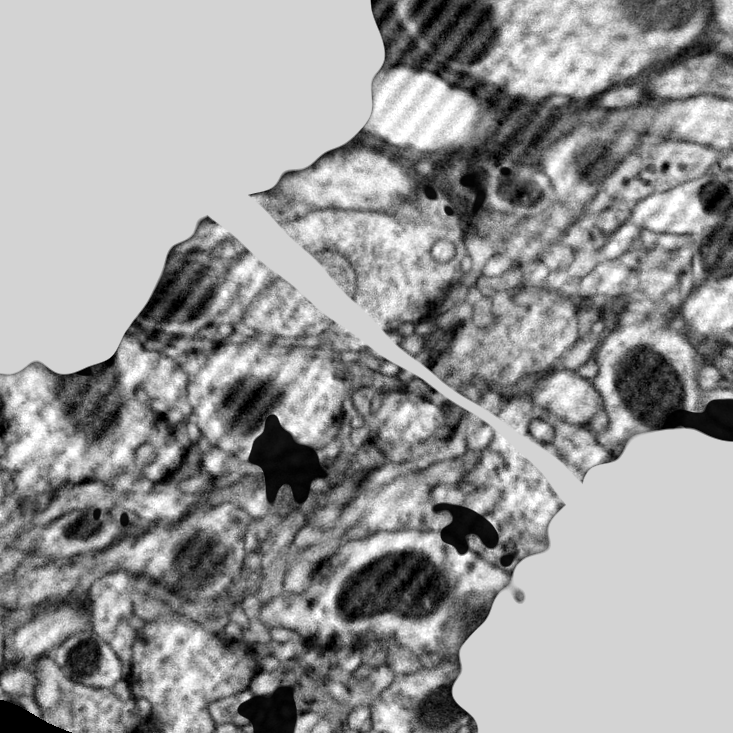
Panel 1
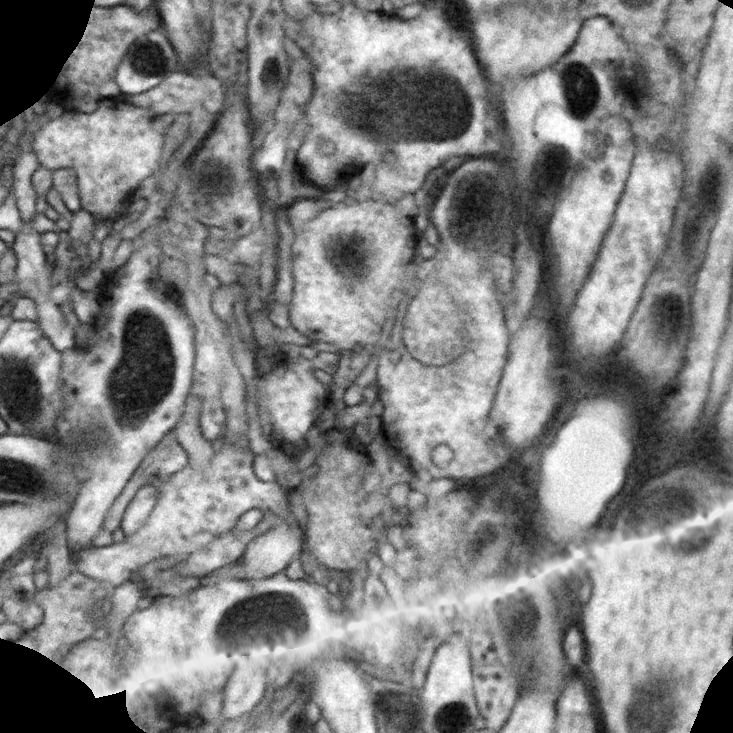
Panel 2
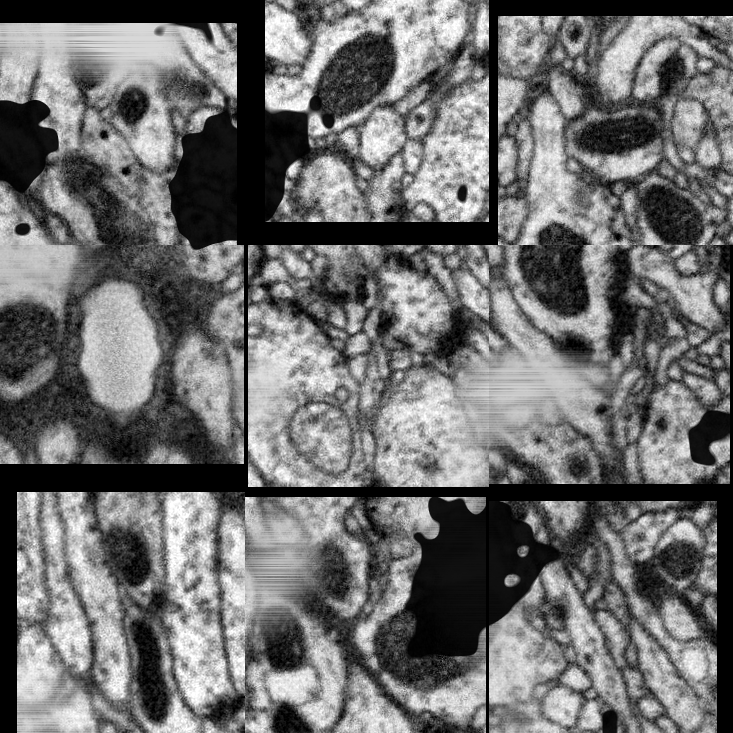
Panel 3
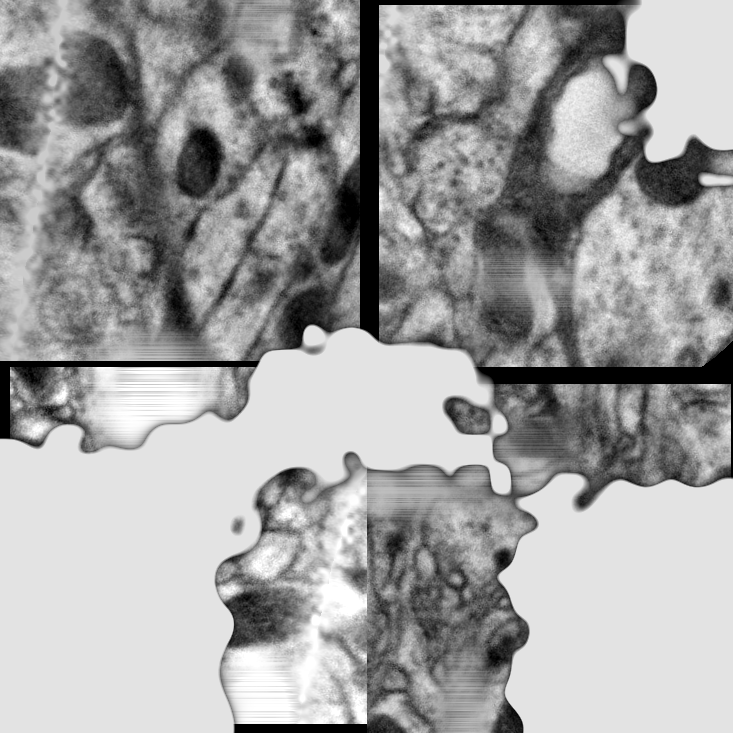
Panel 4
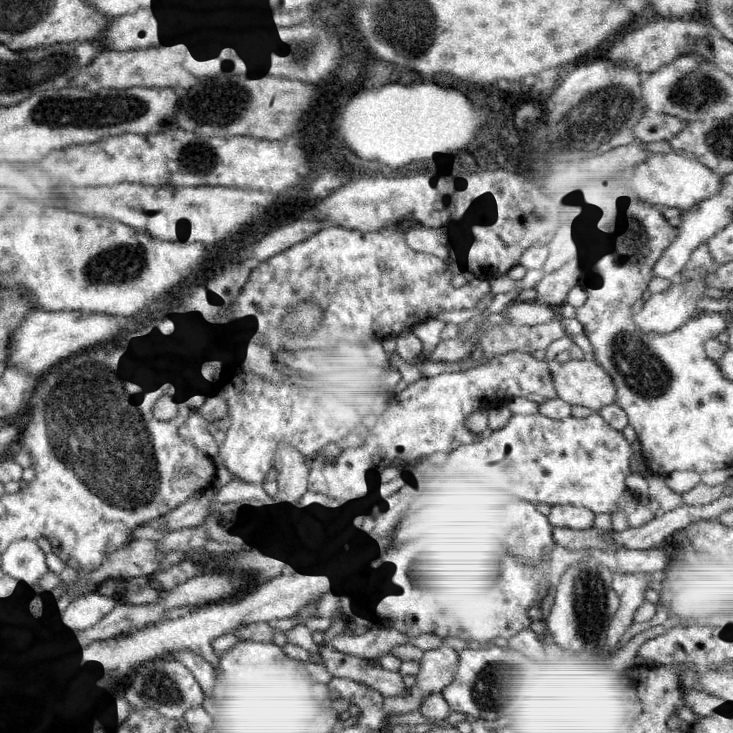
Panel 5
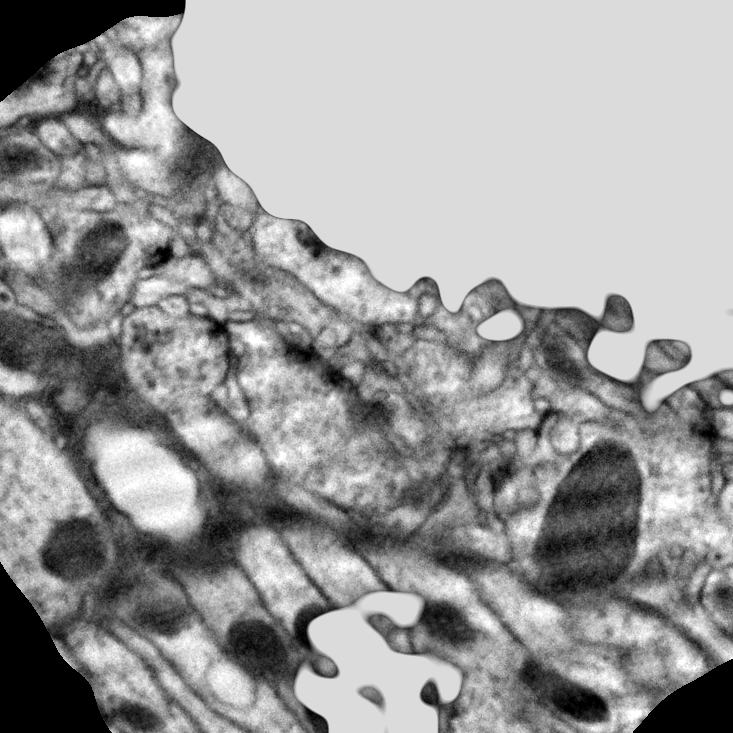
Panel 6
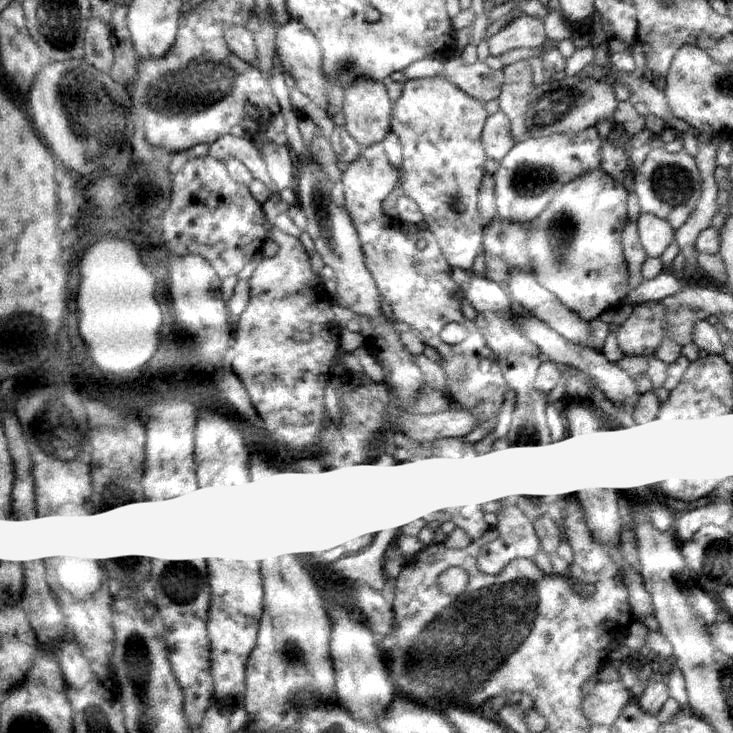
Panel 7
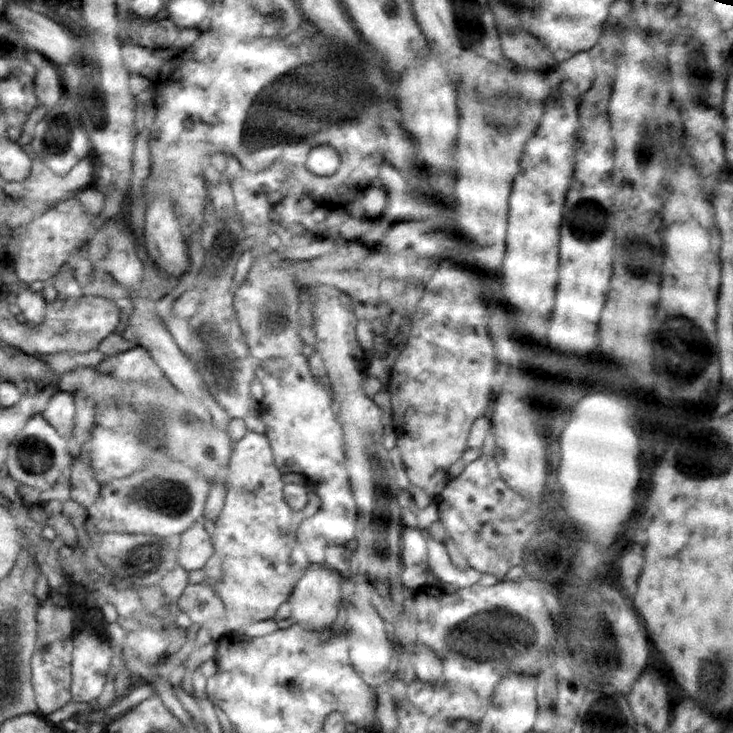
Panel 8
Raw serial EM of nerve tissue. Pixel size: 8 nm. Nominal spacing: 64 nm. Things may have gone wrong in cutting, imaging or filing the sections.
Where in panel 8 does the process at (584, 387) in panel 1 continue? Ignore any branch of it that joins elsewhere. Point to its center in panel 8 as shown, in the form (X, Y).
(313, 604)

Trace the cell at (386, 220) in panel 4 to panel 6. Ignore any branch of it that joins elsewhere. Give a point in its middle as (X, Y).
(192, 270)

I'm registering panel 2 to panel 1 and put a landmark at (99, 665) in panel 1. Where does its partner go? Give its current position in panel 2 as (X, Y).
(139, 73)

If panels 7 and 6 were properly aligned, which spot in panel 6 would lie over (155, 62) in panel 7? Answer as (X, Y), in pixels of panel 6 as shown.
(45, 267)

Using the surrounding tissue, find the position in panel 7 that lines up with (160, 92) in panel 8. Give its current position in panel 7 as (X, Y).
(625, 614)

